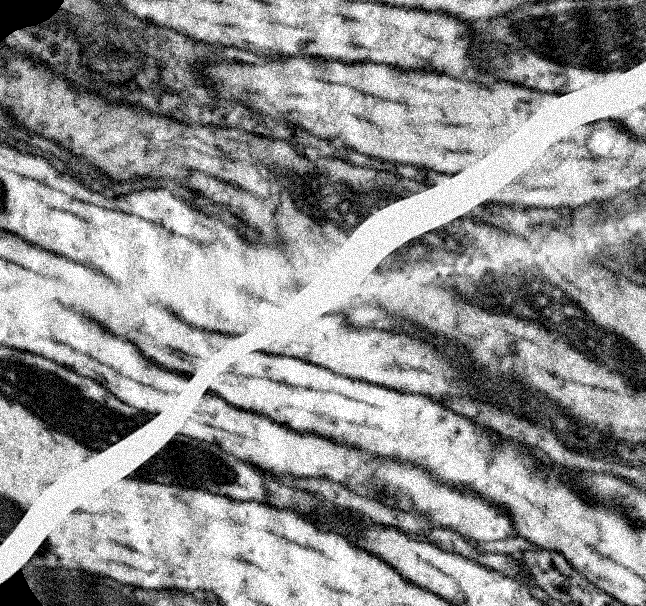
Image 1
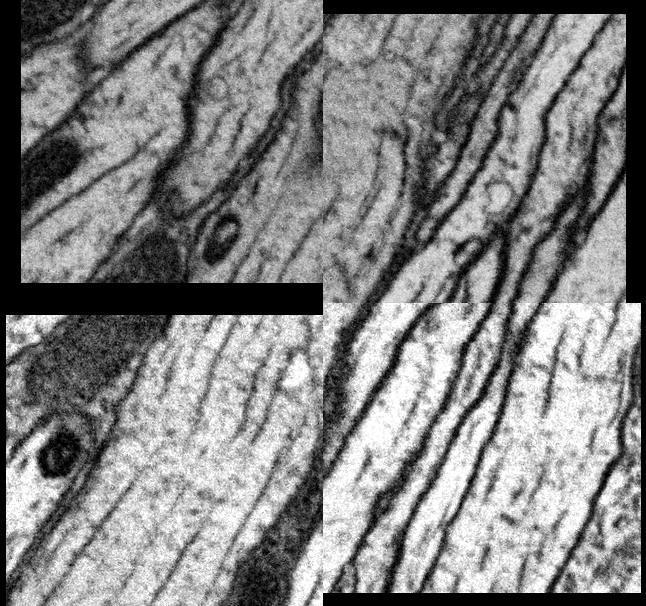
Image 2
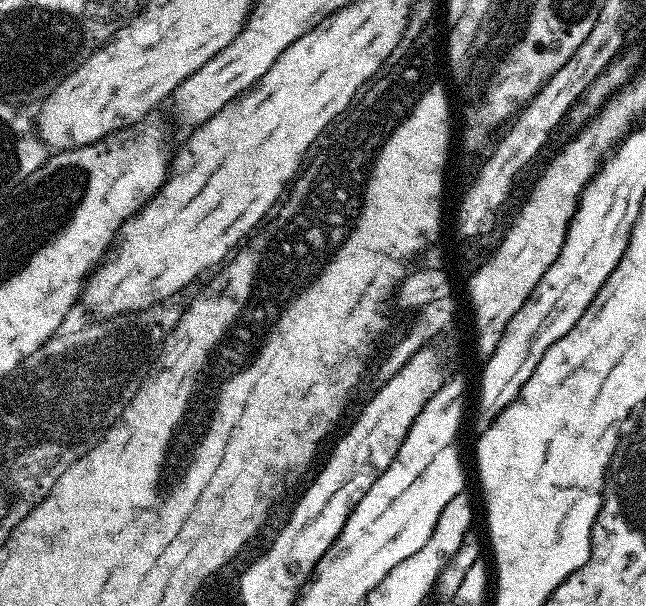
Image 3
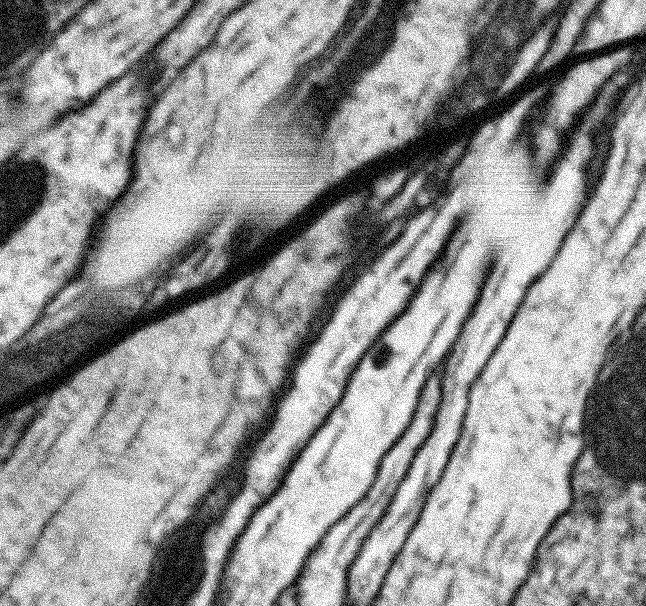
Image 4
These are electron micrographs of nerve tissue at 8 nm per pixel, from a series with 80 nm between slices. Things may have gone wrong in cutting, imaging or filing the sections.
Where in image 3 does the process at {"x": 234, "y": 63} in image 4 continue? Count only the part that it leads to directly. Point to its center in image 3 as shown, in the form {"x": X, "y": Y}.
{"x": 231, "y": 173}

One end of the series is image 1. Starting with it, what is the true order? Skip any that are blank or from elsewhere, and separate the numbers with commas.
1, 3, 4, 2

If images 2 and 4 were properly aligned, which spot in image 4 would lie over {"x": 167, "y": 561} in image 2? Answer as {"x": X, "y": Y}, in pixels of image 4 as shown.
{"x": 91, "y": 540}

